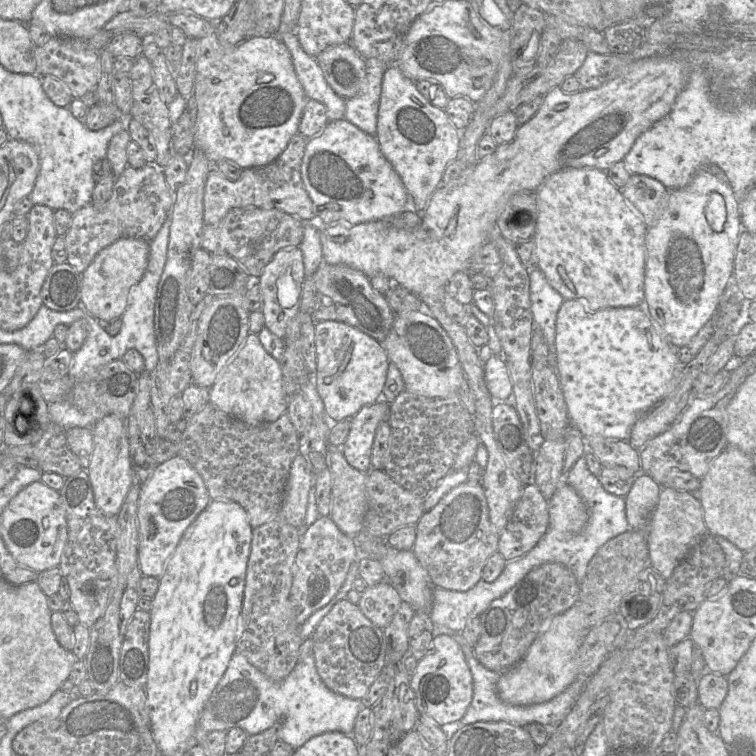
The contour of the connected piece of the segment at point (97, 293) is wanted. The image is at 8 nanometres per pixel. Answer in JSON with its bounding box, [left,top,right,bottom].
[81,238,149,323]

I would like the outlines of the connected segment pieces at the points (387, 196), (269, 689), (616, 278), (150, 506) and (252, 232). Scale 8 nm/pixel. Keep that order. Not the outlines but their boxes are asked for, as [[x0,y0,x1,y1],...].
[[301,118,415,226],[194,652,365,749],[533,168,648,312],[138,456,211,580],[201,206,304,280]]

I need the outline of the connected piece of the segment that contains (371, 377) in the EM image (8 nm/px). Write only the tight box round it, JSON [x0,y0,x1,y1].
[315,320,390,422]

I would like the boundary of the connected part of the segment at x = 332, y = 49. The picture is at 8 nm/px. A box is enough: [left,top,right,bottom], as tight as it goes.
[316,44,366,99]

